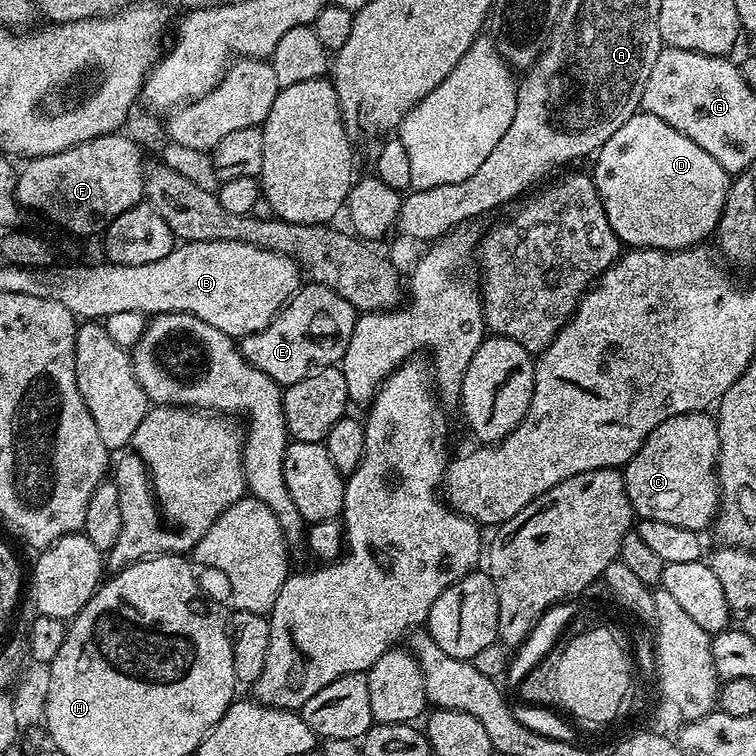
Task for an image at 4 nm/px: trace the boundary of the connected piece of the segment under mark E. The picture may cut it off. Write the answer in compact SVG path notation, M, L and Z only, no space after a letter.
M305 283L281 308L266 330L243 337L238 347L244 360L281 386L306 378L318 368L336 366L343 361L350 334L354 334L357 311L344 296L321 284Z

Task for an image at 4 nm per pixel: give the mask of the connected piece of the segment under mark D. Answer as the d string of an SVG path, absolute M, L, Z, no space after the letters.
M643 110L636 112L618 131L610 134L610 138L606 138L606 142L595 153L595 160L596 165L590 169L590 175L592 181L596 183L598 198L602 202L602 210L606 210L606 218L621 245L627 246L629 249L660 248L663 252L675 252L678 248L703 245L704 239L707 236L709 239L715 233L726 202L730 173L722 166L718 166L718 162L714 162L714 158L710 158L710 154L706 154L706 150L702 150L702 146L698 146L698 142L690 142L690 138L686 138L686 134L678 134L678 130L674 130L674 126L666 126L666 122L662 122L662 118L654 118L654 114Z

